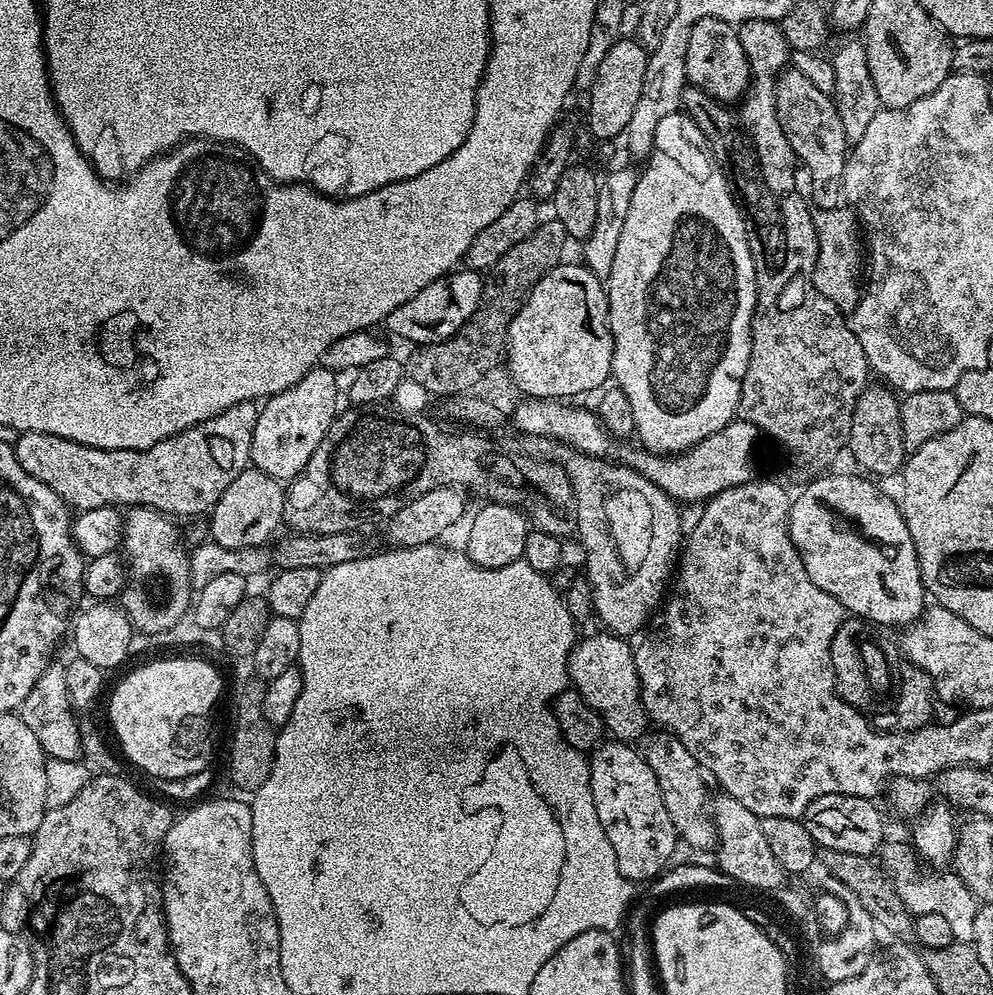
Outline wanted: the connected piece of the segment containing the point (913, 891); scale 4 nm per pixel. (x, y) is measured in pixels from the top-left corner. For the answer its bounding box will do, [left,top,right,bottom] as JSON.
[878,843,977,942]

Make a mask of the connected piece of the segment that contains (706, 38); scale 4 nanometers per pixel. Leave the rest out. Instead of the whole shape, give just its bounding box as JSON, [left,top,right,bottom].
[684,16,750,102]

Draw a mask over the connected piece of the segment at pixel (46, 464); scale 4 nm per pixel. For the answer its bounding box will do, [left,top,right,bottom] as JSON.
[14,400,257,518]

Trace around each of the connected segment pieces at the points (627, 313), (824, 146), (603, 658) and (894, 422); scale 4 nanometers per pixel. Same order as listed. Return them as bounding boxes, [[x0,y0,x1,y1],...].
[[606,110,756,454],[776,70,850,207],[568,634,649,742],[847,382,906,477]]

